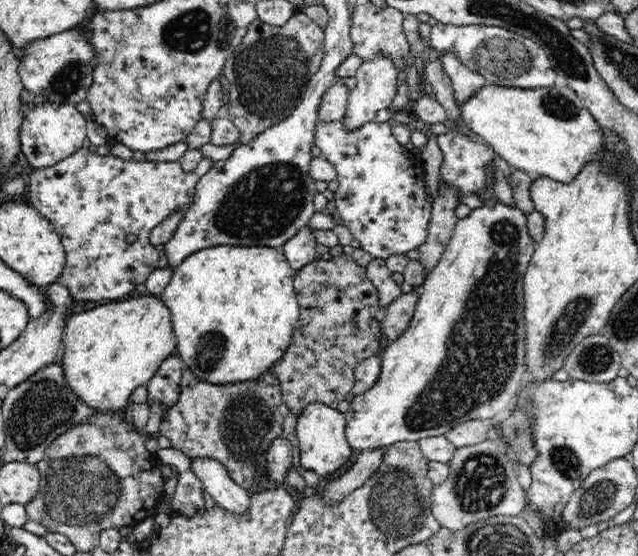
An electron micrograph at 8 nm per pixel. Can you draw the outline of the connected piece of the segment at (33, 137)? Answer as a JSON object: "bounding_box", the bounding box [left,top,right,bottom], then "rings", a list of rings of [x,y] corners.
{"bounding_box":[19,95,86,172],"rings":[[[35,95],[32,101],[32,105],[27,107],[23,114],[24,121],[20,129],[19,141],[20,152],[31,165],[31,170],[35,172],[48,169],[82,149],[86,137],[86,121],[75,108],[75,104],[46,103],[40,95]]]}

